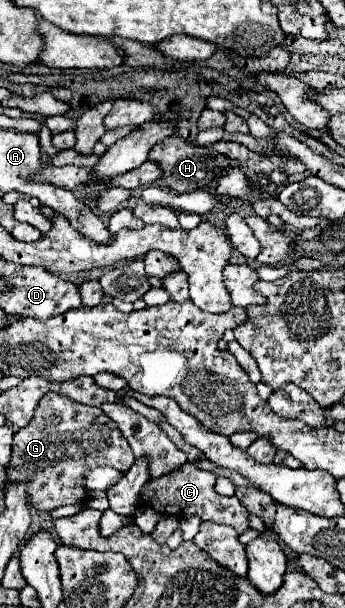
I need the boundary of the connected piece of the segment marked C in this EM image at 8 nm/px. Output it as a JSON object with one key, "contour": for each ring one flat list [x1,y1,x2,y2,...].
{"contour":[[187,461,185,465,167,473,165,477,147,481,145,489,141,489,141,501,147,503,149,507,153,507,161,515,175,515,179,519,197,515,203,521,213,521,219,525,231,525,237,529,237,533,245,533,249,529,249,515,251,513,241,505,241,501,235,495,233,497,219,495,215,491,215,479,217,477,213,473,201,471]]}

